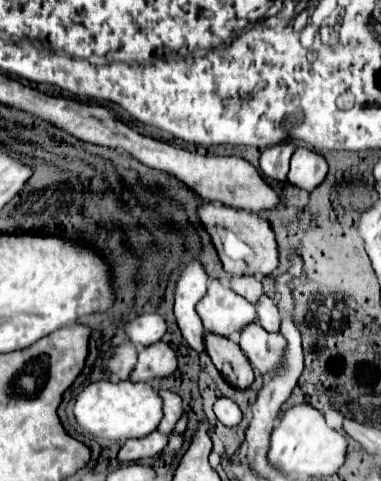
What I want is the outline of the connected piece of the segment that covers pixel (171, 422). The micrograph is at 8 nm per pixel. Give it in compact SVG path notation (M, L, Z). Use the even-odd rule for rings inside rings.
M161 390L159 392L163 396L163 420L159 424L159 432L163 436L169 436L177 424L177 420L181 418L183 414L183 406L181 406L181 398L173 392L167 392L167 390Z

